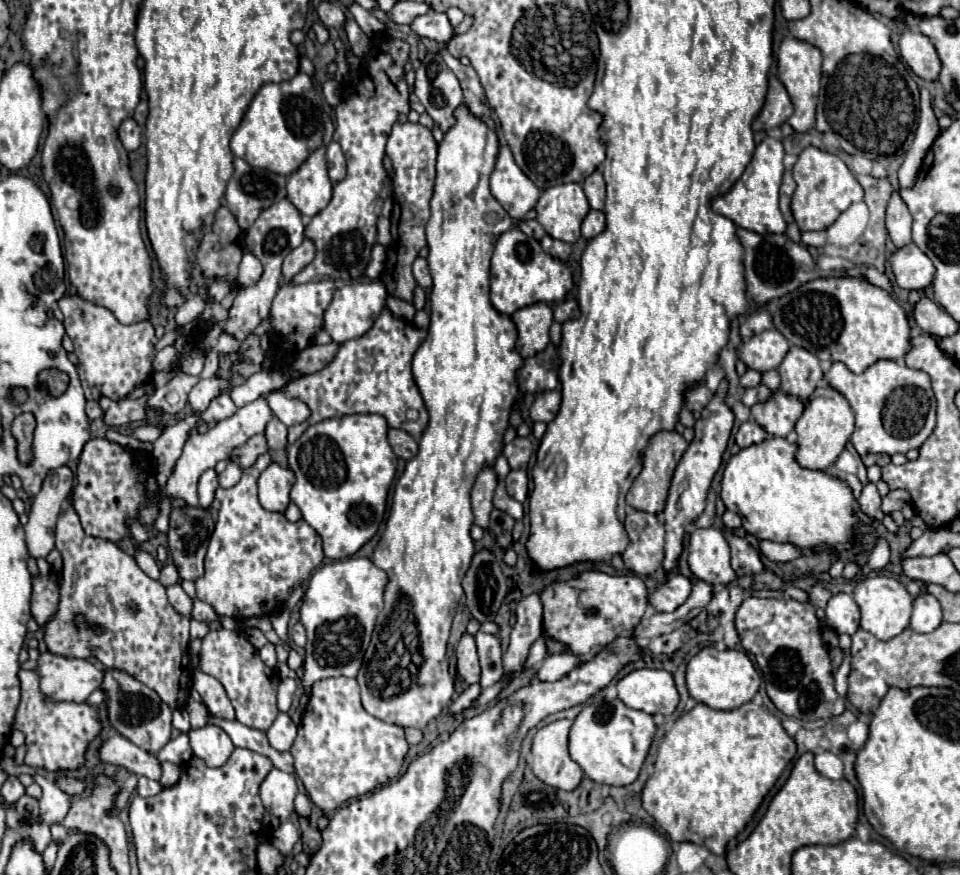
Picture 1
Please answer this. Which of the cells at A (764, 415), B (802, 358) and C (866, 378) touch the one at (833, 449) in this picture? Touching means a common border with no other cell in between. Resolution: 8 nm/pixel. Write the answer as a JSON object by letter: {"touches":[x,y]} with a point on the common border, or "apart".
{"A":{"touches":[799,416]},"B":{"touches":[814,390]},"C":{"touches":[848,403]}}

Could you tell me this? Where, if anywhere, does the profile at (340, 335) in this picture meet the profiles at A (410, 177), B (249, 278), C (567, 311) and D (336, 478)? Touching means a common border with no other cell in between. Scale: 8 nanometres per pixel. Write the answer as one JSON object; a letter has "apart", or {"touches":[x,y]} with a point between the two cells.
{"A":{"touches":[384,286]},"B":"apart","C":"apart","D":"apart"}

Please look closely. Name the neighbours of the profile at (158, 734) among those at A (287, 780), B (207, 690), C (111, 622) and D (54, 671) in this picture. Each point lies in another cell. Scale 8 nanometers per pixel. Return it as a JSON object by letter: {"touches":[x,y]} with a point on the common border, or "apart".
{"A":"apart","B":"apart","C":{"touches":[141,682]},"D":{"touches":[102,677]}}

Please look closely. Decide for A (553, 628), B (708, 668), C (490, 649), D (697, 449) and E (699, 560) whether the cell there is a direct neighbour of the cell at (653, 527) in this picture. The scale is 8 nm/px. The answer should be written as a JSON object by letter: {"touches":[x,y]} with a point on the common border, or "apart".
{"A":{"touches":[634,574]},"B":"apart","C":"apart","D":{"touches":[664,538]},"E":"apart"}

